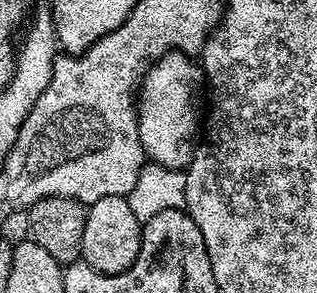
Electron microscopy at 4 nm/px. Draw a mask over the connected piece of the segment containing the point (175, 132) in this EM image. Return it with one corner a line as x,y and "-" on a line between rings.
169,51
146,68
136,92
136,106
140,141
149,162
159,163
173,171
189,167
200,142
207,87
206,72
191,56
180,51

